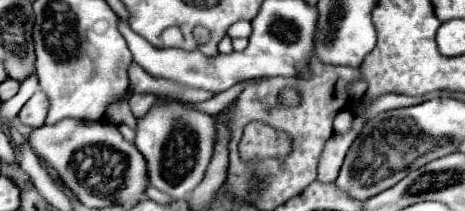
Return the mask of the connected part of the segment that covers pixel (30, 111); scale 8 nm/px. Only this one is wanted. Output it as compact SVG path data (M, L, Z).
M36 91L18 113L20 121L28 127L42 127L46 121L46 115L48 115L48 97L42 91Z

